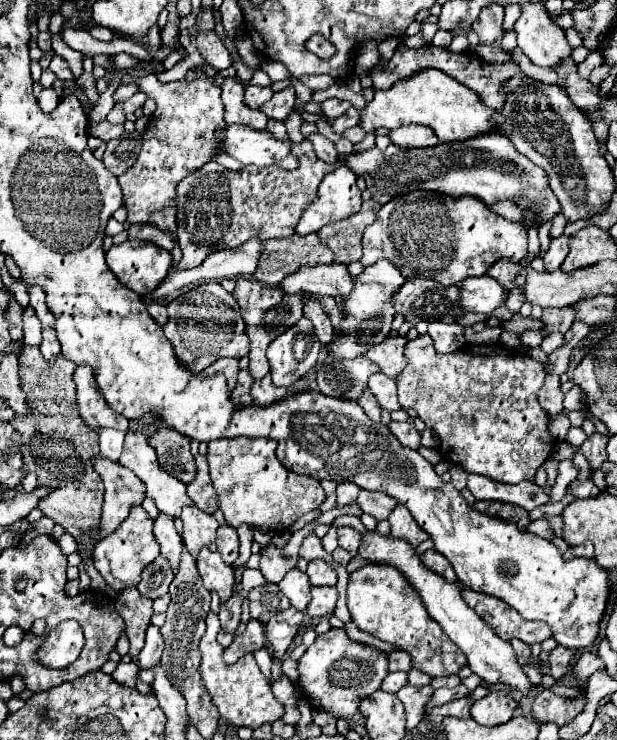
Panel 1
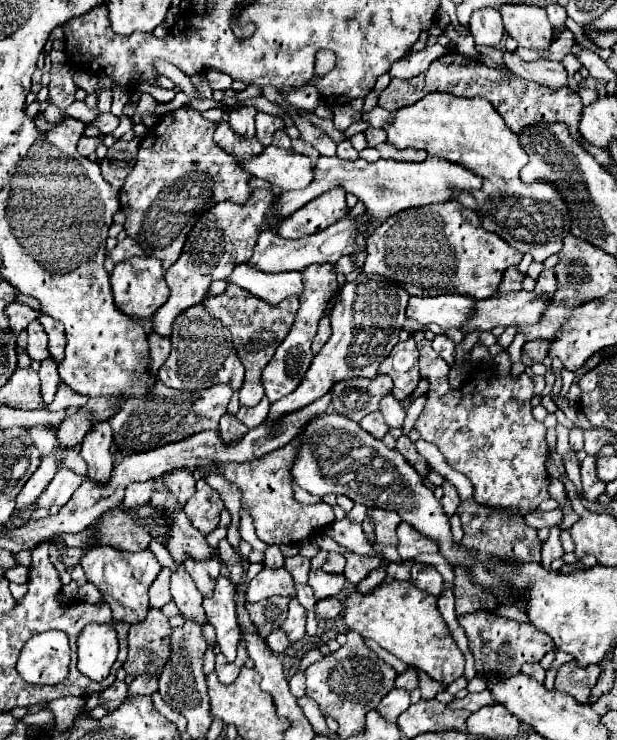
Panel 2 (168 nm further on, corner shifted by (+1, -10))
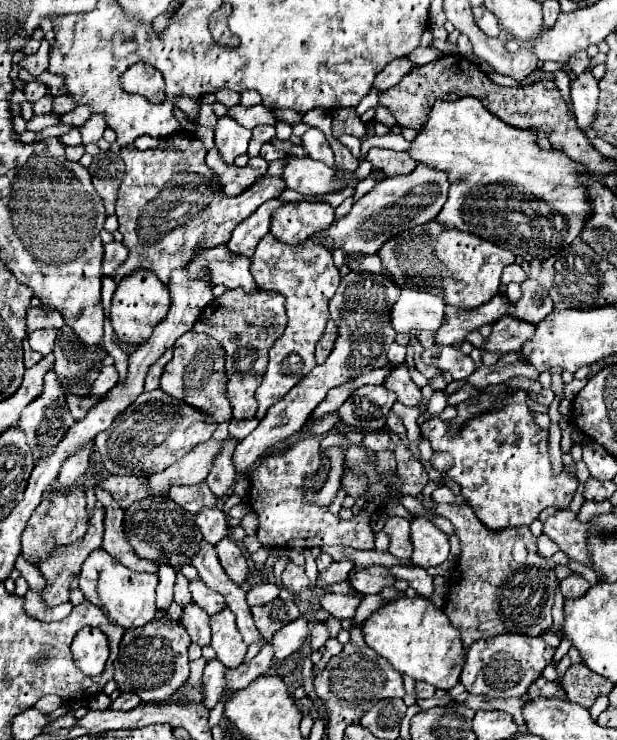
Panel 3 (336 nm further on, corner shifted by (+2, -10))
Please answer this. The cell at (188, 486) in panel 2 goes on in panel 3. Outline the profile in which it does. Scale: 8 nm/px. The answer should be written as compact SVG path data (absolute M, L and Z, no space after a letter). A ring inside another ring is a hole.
M206 482L196 486L172 486L170 498L182 508L186 508L188 512L200 512L200 508L214 506L214 494L210 492Z

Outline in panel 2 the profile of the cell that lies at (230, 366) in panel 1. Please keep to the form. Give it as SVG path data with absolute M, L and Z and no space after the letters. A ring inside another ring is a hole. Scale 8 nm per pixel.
M157 382L155 386L157 388L153 388L153 392L147 392L143 398L127 400L121 412L117 412L113 420L109 420L115 432L115 444L123 456L177 442L203 430L217 430L219 418L225 414L229 398L233 394L233 388L229 388L229 384L213 384L213 388L195 392L175 390L161 382Z

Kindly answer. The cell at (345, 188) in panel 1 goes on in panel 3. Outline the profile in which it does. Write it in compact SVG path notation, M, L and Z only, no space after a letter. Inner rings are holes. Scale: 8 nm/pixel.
M288 202L274 210L270 232L286 244L302 244L334 222L334 208L328 202Z

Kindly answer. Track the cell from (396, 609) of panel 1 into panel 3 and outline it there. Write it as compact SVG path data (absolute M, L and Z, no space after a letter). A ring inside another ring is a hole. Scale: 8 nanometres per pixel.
M420 596L400 598L374 612L364 622L362 630L366 644L386 658L398 672L442 690L450 690L454 684L458 684L464 666L462 638L450 624L448 616L440 608L434 608L430 600Z

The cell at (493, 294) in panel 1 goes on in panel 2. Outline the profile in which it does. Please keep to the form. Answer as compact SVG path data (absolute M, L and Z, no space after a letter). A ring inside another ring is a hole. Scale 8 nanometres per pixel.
M441 294L433 298L411 298L407 304L407 316L421 324L437 324L443 330L461 328L473 318L473 296Z

